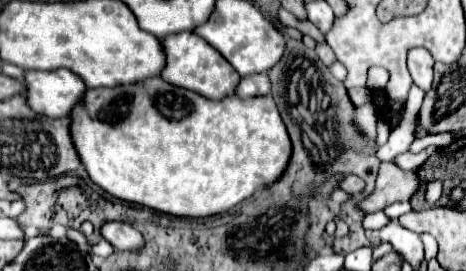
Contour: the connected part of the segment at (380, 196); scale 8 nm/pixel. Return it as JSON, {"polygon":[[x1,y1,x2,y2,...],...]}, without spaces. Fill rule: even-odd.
{"polygon":[[385,161,379,167,377,187,375,193,369,195,365,201,359,203,359,207,365,213,383,211,385,207,397,203,397,201,409,201,425,183,421,181,419,173,415,169,403,171,397,163]]}

